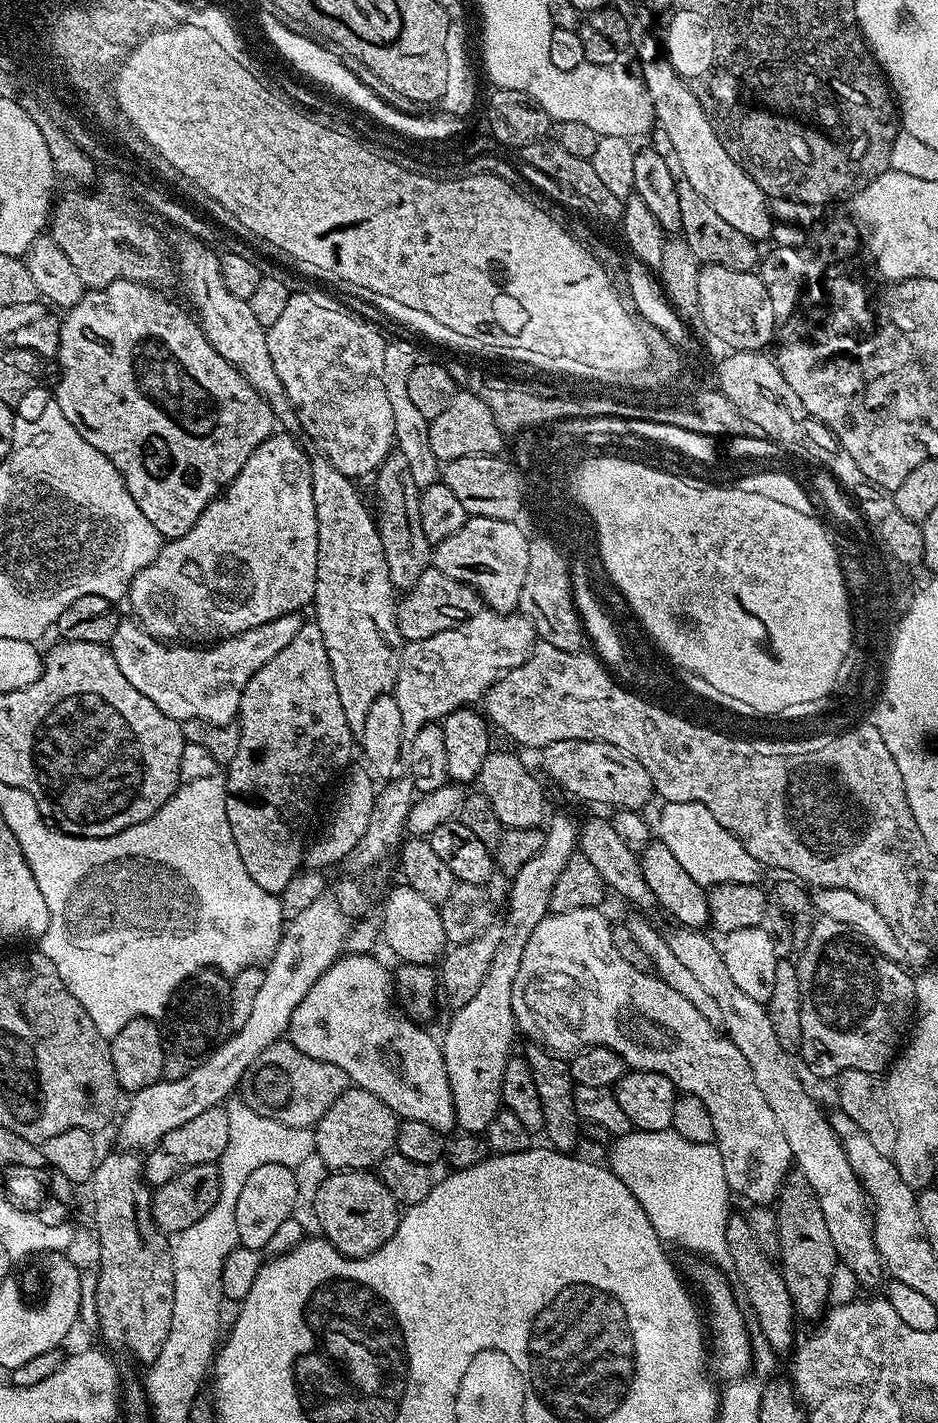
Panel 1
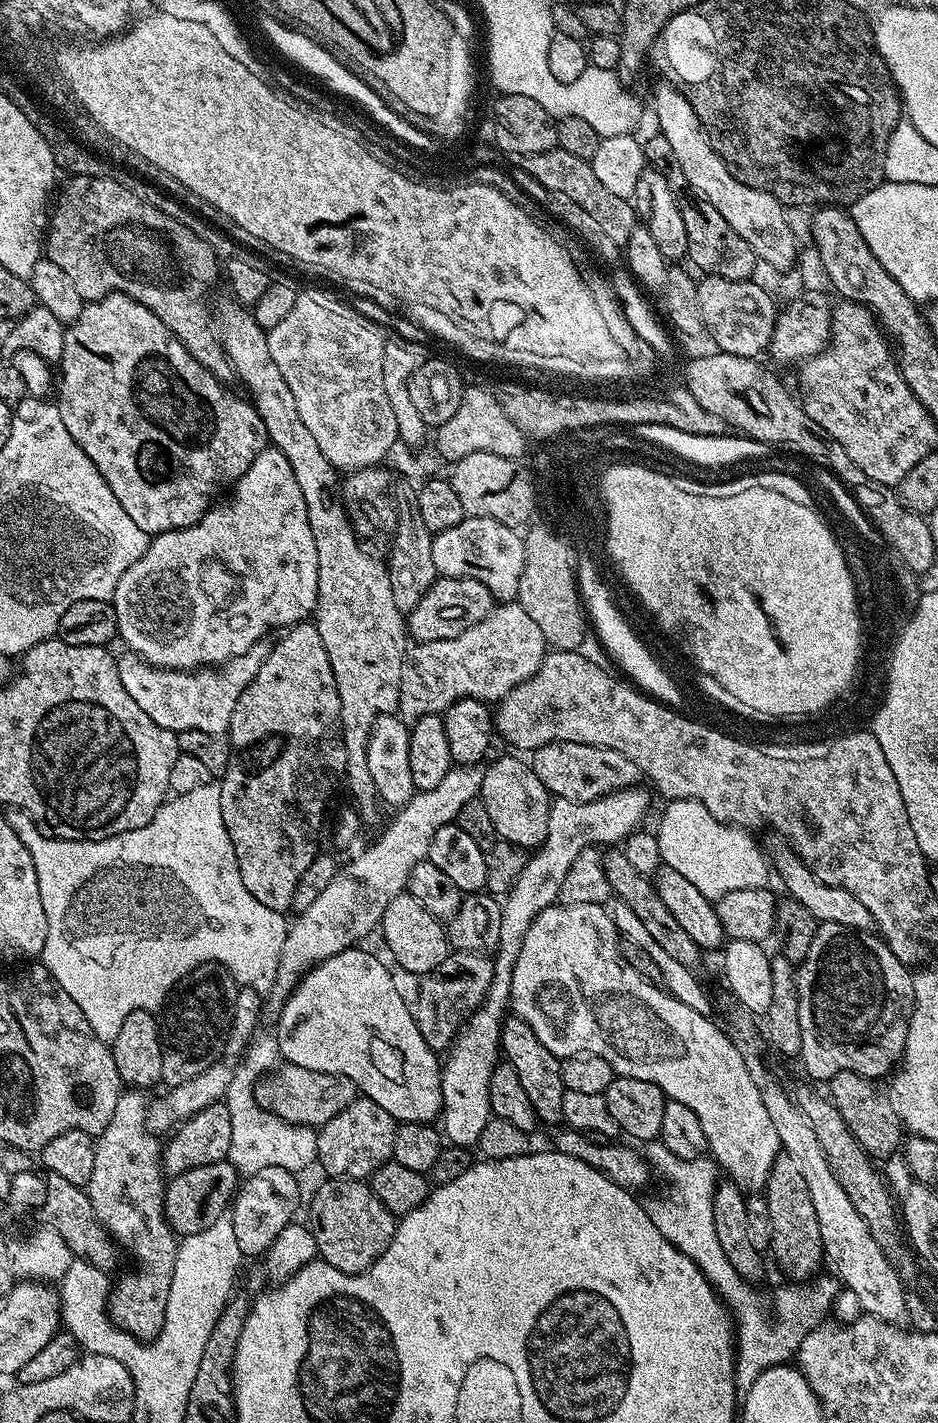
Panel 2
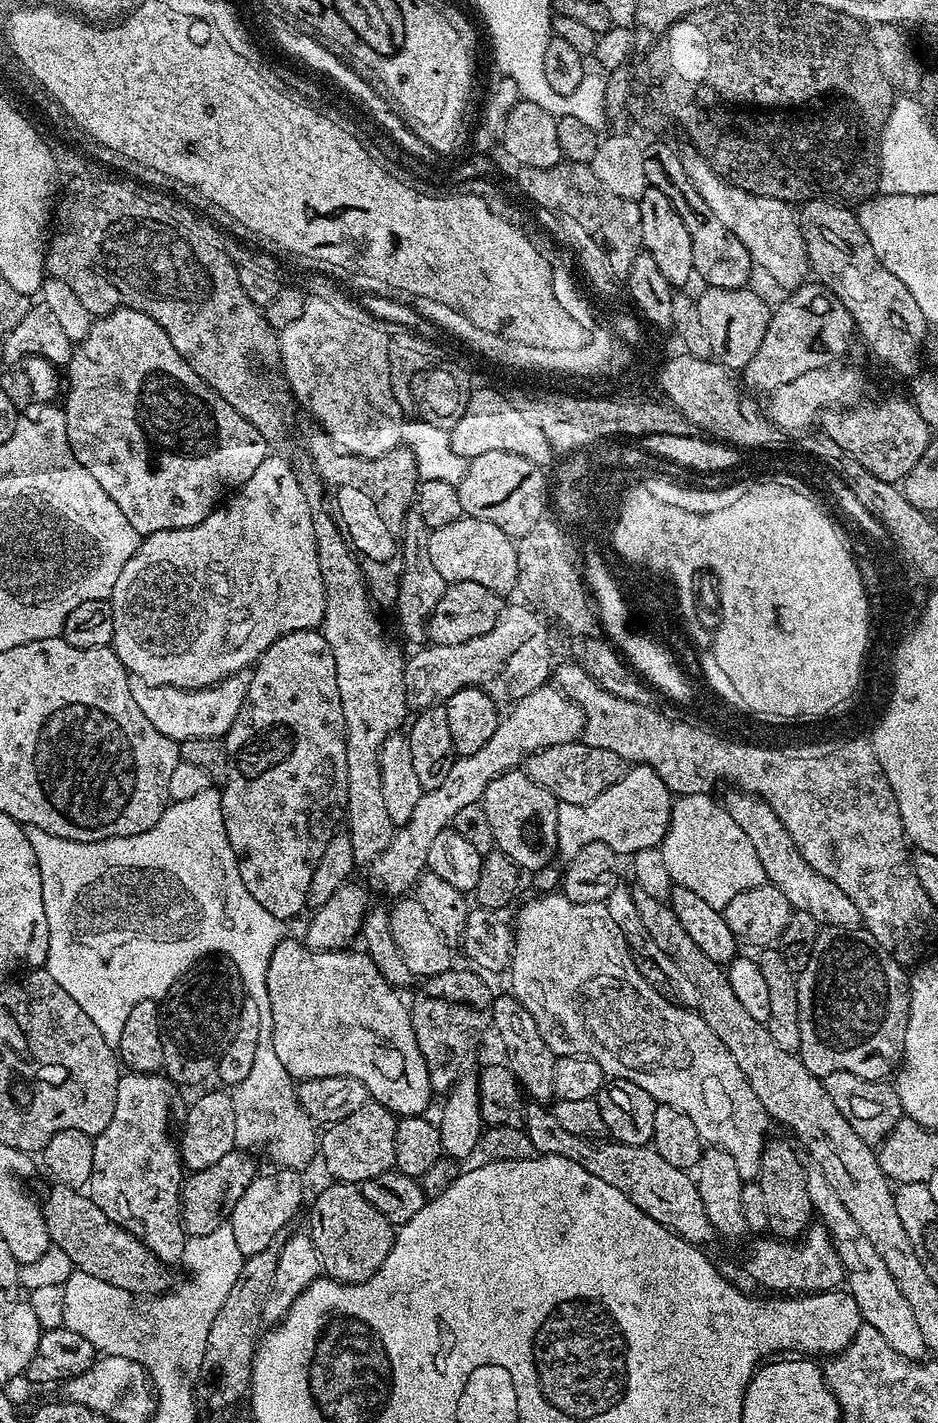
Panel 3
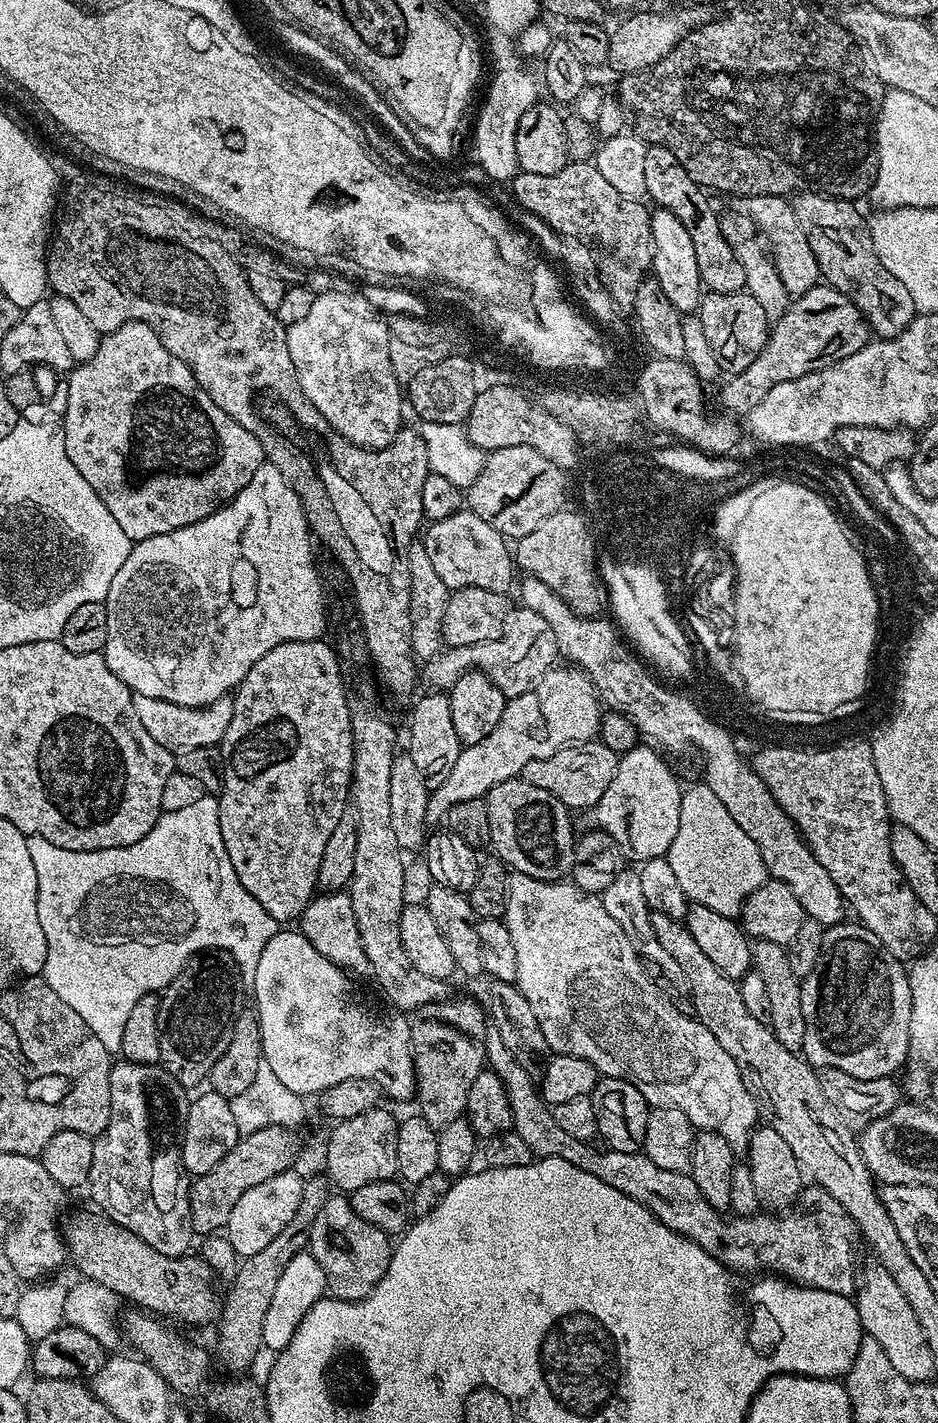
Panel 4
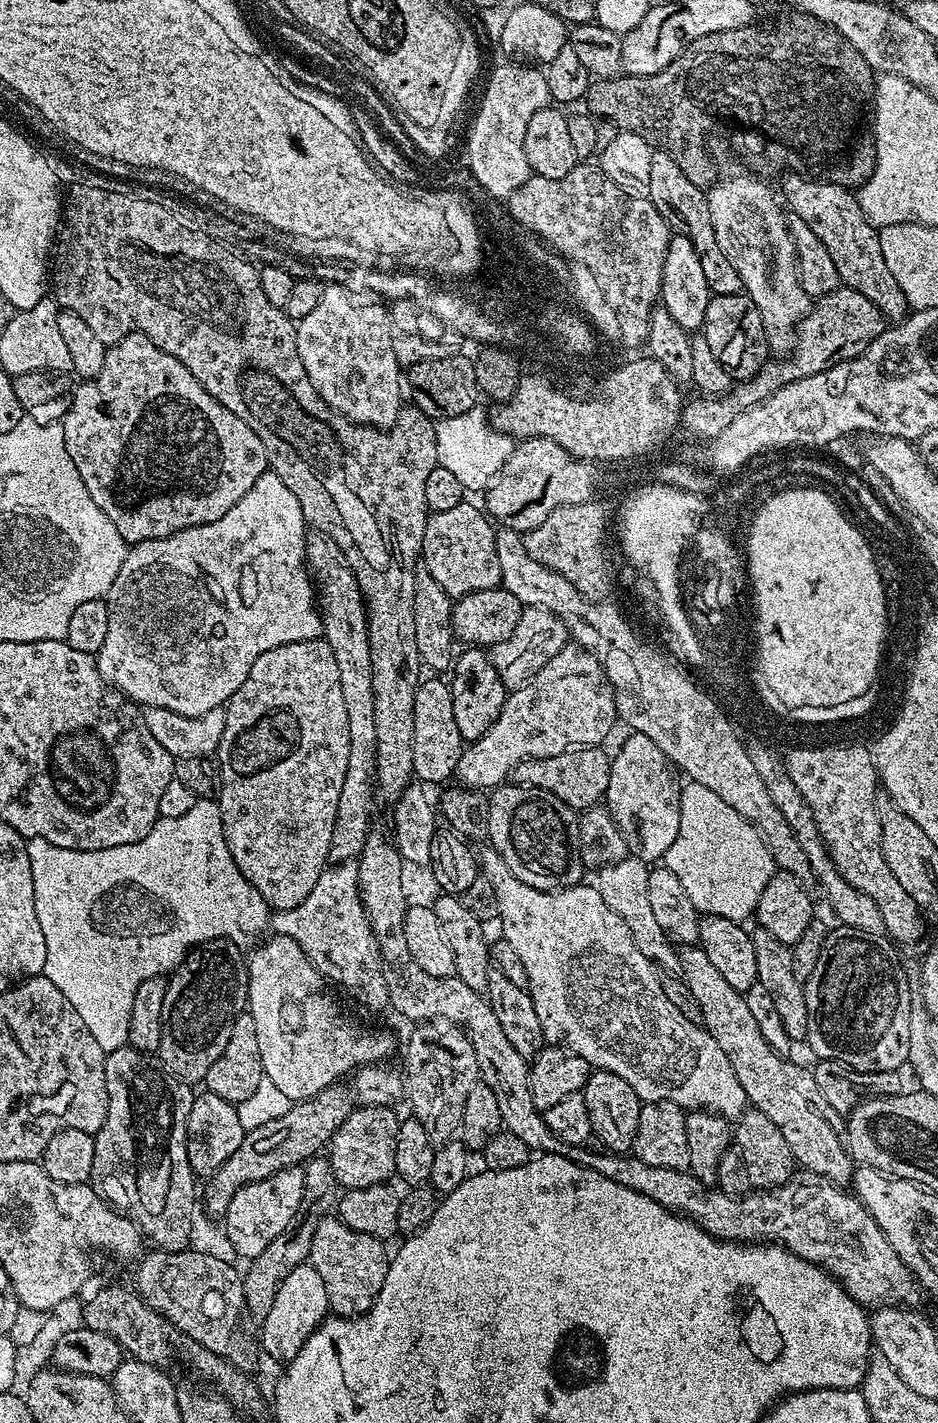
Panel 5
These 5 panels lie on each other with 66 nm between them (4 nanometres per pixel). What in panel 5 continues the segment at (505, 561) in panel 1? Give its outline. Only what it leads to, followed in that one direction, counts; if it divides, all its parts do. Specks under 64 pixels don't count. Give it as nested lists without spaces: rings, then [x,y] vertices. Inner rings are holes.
[[[463,502],[442,513],[431,513],[426,522],[426,534],[422,538],[423,571],[428,572],[430,578],[434,578],[434,582],[453,598],[501,587],[497,529],[481,509],[480,512],[469,502]]]

